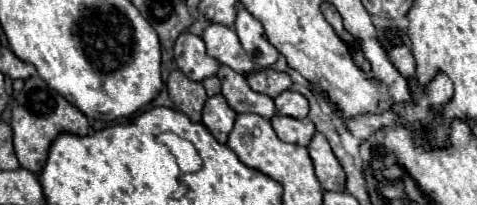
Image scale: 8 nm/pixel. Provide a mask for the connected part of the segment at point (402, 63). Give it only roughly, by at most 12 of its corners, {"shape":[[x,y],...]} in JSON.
{"shape":[[389,47],[387,55],[407,79],[415,73],[409,47]]}

